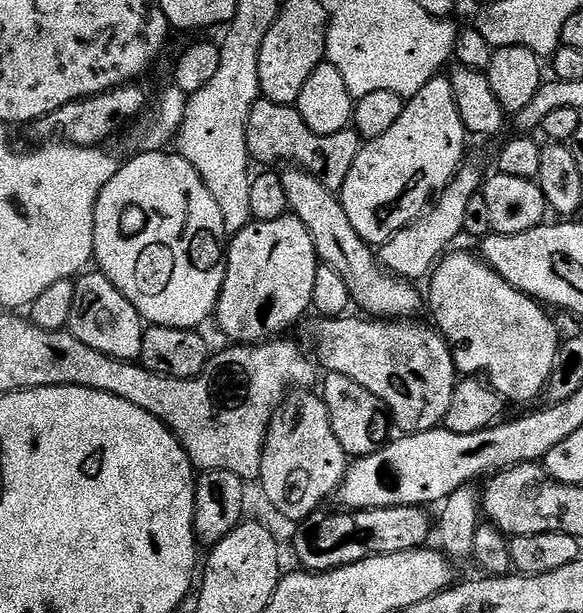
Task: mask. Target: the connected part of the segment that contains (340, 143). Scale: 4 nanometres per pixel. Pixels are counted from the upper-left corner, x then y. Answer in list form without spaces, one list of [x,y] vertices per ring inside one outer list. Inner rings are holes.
[[[263,98],[257,100],[256,105],[250,110],[244,129],[246,130],[248,155],[253,161],[261,160],[264,163],[261,165],[276,166],[279,160],[285,160],[283,162],[285,165],[301,168],[314,178],[318,178],[318,182],[322,182],[322,186],[326,186],[326,190],[335,193],[339,193],[340,188],[346,182],[346,174],[350,174],[350,166],[354,166],[354,158],[360,153],[362,147],[360,135],[351,127],[343,128],[338,134],[314,134],[314,130],[310,130],[310,126],[306,126],[306,122],[302,122],[300,111],[295,106],[275,104]]]

